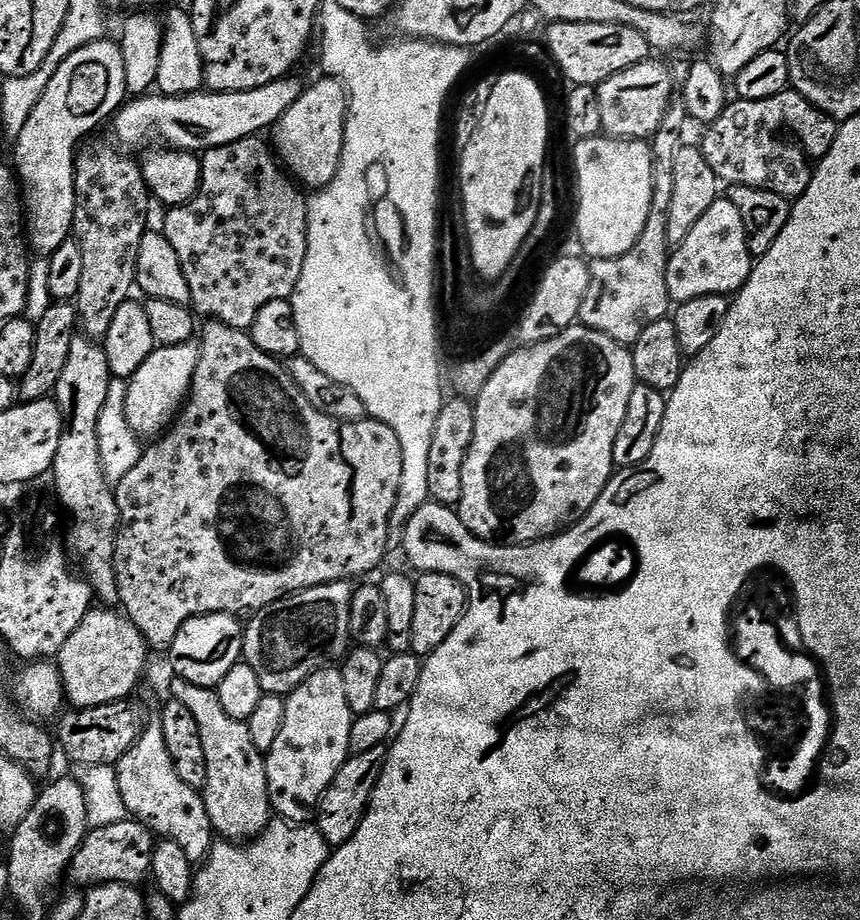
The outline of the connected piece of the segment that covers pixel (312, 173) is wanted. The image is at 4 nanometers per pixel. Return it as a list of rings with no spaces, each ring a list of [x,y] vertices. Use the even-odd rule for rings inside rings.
[[[320,78],[320,81],[318,81],[313,88],[305,87],[303,91],[301,91],[298,102],[294,102],[294,106],[290,106],[290,110],[286,110],[286,114],[282,118],[278,118],[276,125],[271,128],[270,137],[272,136],[272,140],[270,139],[270,144],[281,165],[283,165],[305,189],[322,189],[331,182],[334,174],[338,174],[347,117],[348,93],[342,90],[340,81],[335,78]]]

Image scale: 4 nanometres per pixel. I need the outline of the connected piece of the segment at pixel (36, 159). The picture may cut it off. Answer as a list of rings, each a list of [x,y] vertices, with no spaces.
[[[105,38],[74,50],[66,62],[54,70],[46,94],[30,110],[22,134],[14,141],[14,175],[22,189],[26,213],[26,239],[37,257],[47,258],[73,235],[76,209],[76,158],[79,140],[87,141],[103,120],[111,121],[124,107],[128,96],[126,62],[119,43]]]

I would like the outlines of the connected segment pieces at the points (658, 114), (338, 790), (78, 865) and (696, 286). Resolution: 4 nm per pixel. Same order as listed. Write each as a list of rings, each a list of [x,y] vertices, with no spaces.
[[[655,58],[630,66],[596,88],[598,107],[602,110],[602,129],[613,138],[643,140],[651,138],[662,126],[662,118],[673,103],[672,76]]]
[[[387,747],[366,750],[366,754],[351,754],[342,770],[334,774],[334,782],[326,786],[326,794],[322,794],[320,805],[316,807],[314,827],[320,831],[329,849],[341,848],[346,842],[350,842],[350,838],[354,838],[354,830],[358,830],[366,814],[368,803],[374,794],[374,786],[378,786],[378,778],[387,757]]]
[[[131,818],[124,819],[120,822],[111,823],[110,826],[102,826],[101,828],[93,828],[89,831],[88,835],[84,837],[84,844],[74,854],[70,865],[70,877],[76,884],[84,884],[83,886],[95,886],[97,884],[130,884],[133,886],[143,885],[143,880],[146,881],[152,875],[152,859],[154,858],[154,850],[156,849],[157,837],[146,827],[144,824],[138,823],[138,821]]]
[[[721,198],[698,218],[690,234],[686,234],[686,239],[671,249],[668,258],[668,269],[666,270],[666,290],[668,299],[673,305],[682,302],[690,302],[690,298],[706,298],[706,294],[718,294],[719,296],[731,297],[739,292],[740,288],[747,282],[752,273],[754,257],[748,246],[748,235],[746,226],[742,222],[742,214],[734,202],[726,198]]]

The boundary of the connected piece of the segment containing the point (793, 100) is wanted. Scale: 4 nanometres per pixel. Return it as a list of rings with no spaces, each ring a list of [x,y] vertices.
[[[789,90],[761,100],[733,99],[715,122],[703,129],[704,141],[699,148],[714,174],[725,185],[741,184],[770,190],[785,196],[789,202],[799,200],[812,181],[813,165],[808,165],[804,152],[796,144],[783,140],[778,133],[785,128],[800,139],[800,144],[813,158],[825,156],[836,140],[837,121],[821,108],[815,108],[800,92]]]

